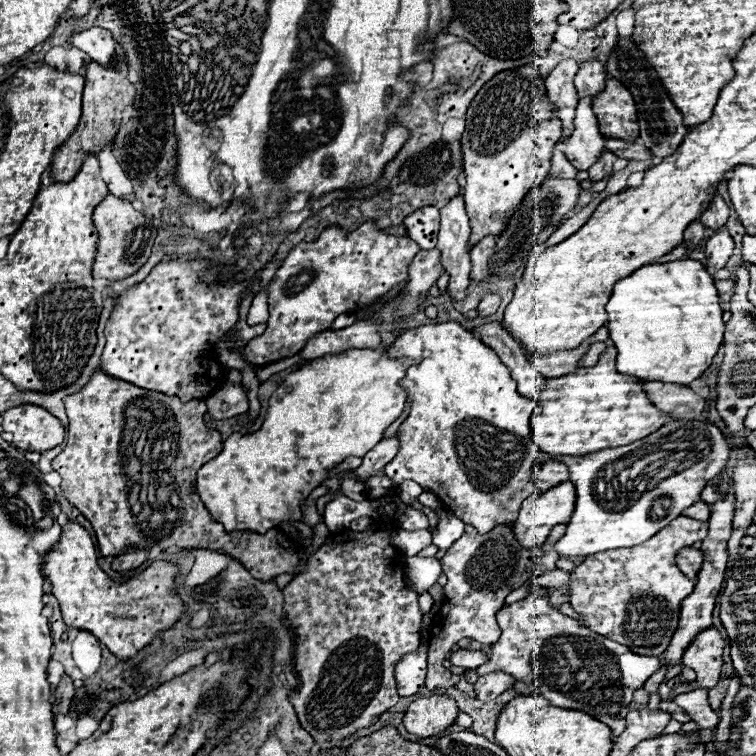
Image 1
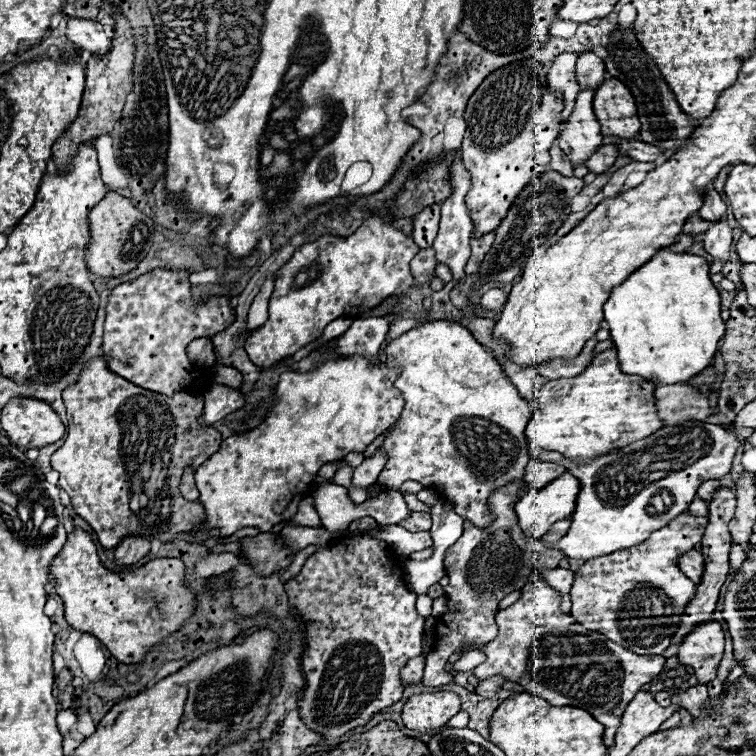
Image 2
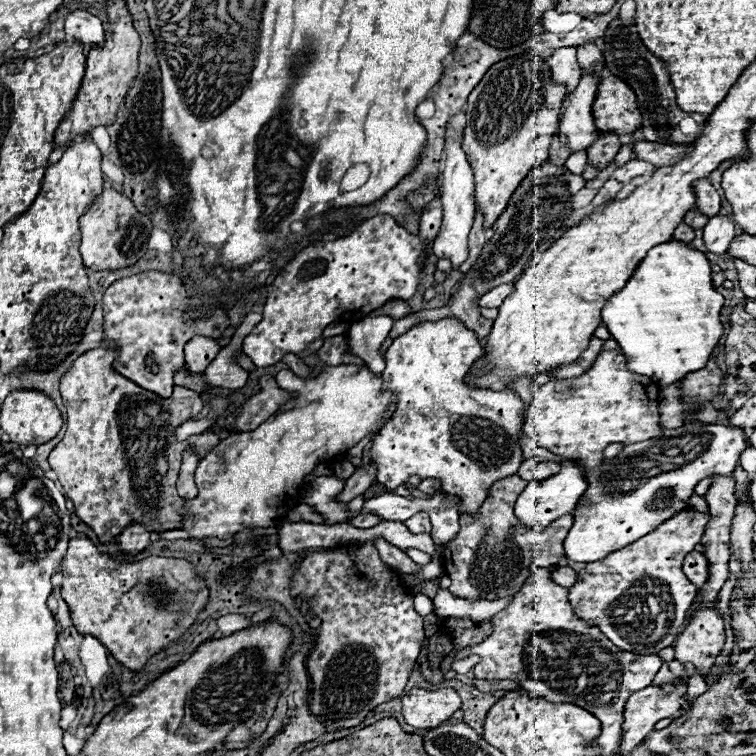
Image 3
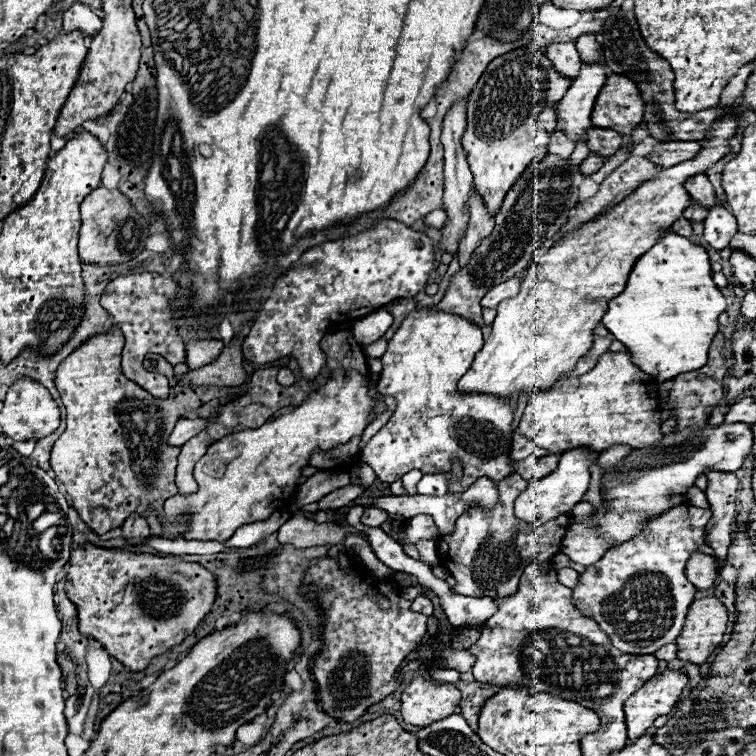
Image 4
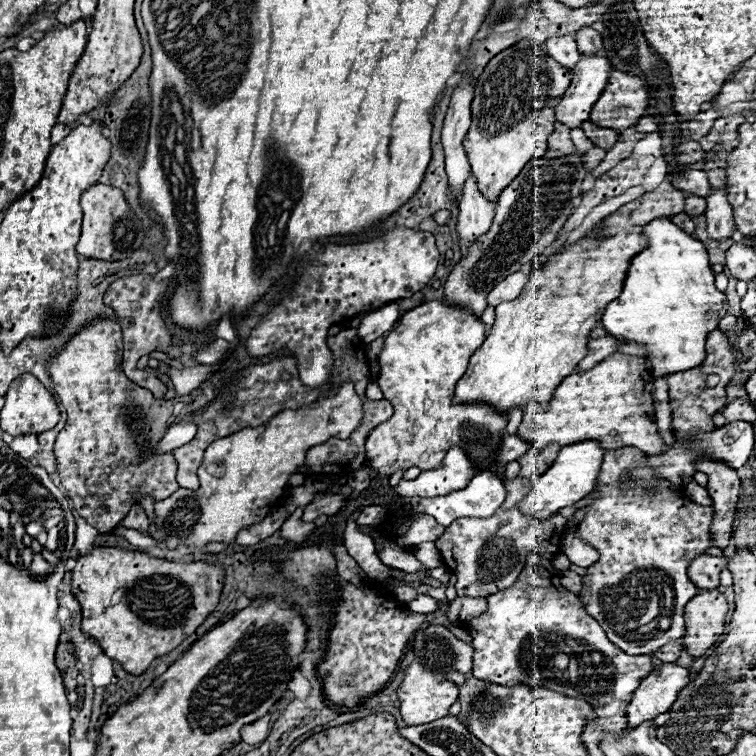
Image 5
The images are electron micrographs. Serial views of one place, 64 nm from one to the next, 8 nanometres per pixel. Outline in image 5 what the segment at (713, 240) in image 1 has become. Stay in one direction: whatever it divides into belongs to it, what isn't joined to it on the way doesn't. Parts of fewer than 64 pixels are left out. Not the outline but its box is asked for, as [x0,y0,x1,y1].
[706,188,734,240]

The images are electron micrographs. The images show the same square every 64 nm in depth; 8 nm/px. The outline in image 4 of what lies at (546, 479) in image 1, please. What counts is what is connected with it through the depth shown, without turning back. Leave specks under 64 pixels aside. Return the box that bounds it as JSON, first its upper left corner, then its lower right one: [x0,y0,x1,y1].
[516,454,560,482]

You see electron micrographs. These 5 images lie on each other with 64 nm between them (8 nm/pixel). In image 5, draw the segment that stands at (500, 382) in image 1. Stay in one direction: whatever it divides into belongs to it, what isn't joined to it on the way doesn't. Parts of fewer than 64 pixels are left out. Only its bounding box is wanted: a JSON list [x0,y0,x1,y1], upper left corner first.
[366,300,508,476]

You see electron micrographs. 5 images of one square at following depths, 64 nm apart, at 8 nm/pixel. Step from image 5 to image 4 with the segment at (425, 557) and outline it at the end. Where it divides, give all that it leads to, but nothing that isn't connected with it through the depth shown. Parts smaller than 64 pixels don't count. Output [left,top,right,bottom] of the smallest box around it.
[416,540,440,566]

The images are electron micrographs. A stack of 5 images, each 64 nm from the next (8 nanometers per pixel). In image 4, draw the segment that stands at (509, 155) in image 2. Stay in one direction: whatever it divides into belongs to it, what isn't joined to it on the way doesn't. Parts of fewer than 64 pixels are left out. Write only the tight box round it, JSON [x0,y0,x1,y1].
[462,46,570,214]

